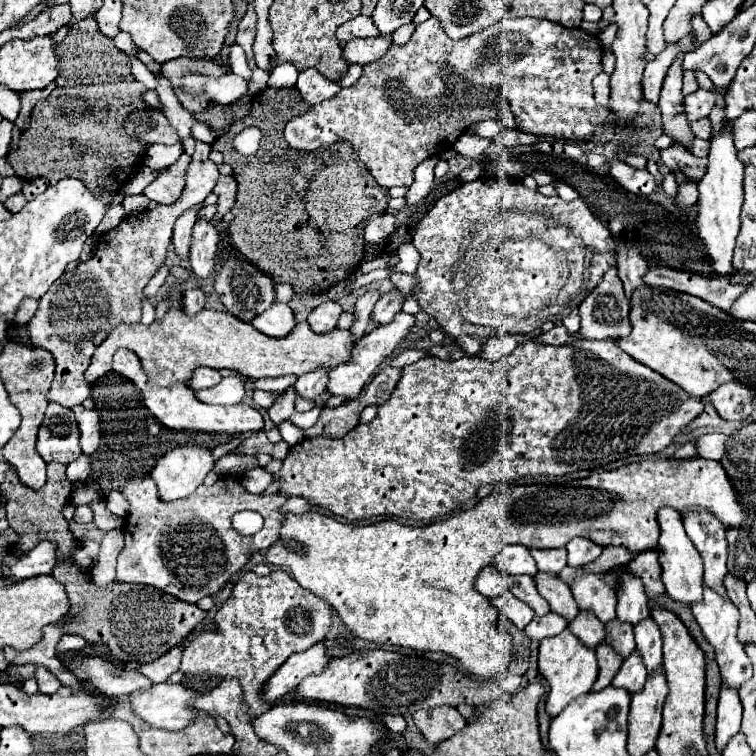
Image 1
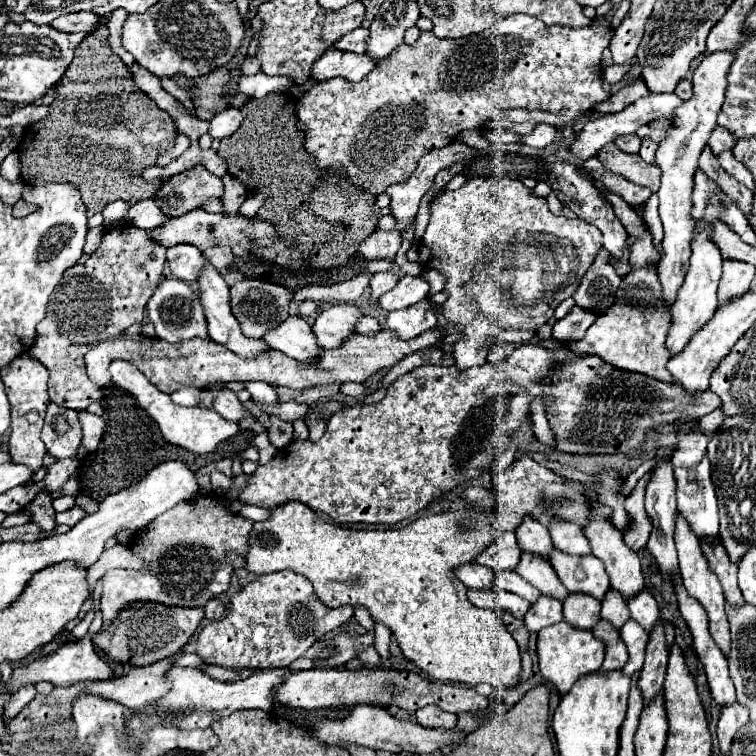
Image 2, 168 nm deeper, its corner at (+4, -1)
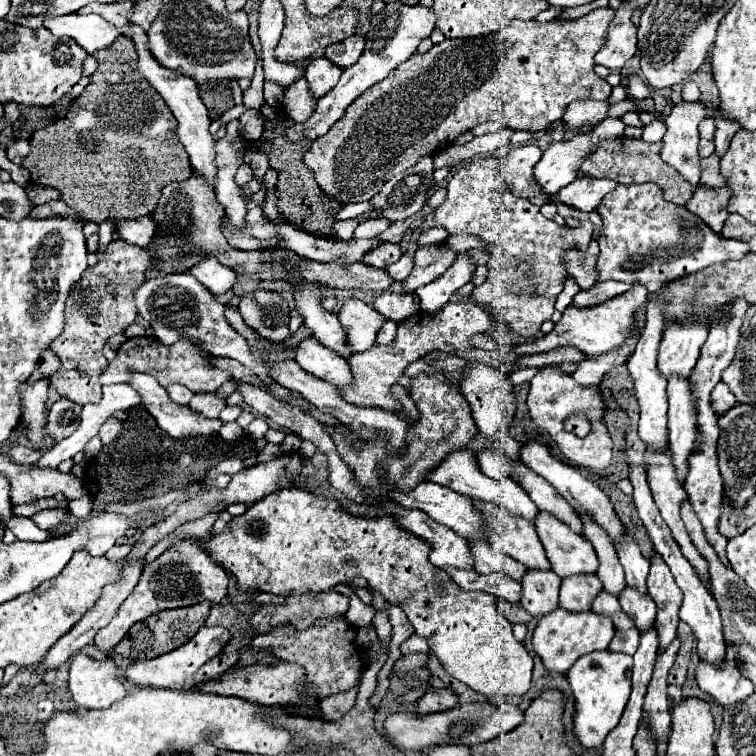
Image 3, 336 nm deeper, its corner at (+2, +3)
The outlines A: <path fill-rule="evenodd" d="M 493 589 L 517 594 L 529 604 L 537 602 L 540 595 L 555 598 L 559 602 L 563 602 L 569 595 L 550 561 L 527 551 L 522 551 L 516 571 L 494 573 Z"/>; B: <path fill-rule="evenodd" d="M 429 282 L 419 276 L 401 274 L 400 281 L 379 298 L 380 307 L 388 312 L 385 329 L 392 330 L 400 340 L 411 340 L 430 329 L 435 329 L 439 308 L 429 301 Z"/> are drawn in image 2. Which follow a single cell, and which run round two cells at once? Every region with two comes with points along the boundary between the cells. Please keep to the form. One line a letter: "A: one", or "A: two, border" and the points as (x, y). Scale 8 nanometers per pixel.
A: two, border (515, 571), (533, 585), (540, 594)
B: two, border (427, 297), (415, 301), (406, 307), (393, 309), (388, 312)

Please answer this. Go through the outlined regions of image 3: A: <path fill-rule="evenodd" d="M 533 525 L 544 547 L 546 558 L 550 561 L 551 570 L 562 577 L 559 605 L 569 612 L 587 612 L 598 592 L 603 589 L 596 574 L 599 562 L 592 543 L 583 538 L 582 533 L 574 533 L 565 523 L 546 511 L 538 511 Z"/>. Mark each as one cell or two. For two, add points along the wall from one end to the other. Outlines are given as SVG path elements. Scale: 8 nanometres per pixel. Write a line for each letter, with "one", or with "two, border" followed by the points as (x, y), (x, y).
A: two, border (595, 573), (574, 573), (562, 578)

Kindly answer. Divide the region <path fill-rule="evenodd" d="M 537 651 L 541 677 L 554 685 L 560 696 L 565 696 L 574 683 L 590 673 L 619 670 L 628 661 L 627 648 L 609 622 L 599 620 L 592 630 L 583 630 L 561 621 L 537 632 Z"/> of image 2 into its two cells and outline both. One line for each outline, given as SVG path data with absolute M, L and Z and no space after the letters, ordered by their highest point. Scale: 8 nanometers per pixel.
M601 619L591 631L592 635L604 643L605 656L600 673L622 669L628 661L628 654L620 632L616 631L616 628L613 628L609 622Z
M561 621L537 632L537 651L541 677L546 684L554 685L560 696L565 696L574 683L583 676L599 672L604 661L604 643L591 630L583 630Z

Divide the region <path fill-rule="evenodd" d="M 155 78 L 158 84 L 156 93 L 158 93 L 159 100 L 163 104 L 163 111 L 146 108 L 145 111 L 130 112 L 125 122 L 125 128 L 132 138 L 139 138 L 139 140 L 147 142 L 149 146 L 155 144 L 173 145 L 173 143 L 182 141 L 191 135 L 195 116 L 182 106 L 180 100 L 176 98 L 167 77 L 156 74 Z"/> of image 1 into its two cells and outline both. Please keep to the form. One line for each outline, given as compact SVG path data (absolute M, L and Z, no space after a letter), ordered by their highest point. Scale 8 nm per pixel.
M156 74L157 91L159 100L163 104L164 115L168 118L170 125L173 125L179 133L179 140L182 141L191 135L191 127L194 124L195 116L188 109L182 106L180 100L176 98L170 81L162 74Z
M146 108L145 111L130 112L125 122L125 128L132 138L139 138L149 146L179 142L179 133L163 111Z

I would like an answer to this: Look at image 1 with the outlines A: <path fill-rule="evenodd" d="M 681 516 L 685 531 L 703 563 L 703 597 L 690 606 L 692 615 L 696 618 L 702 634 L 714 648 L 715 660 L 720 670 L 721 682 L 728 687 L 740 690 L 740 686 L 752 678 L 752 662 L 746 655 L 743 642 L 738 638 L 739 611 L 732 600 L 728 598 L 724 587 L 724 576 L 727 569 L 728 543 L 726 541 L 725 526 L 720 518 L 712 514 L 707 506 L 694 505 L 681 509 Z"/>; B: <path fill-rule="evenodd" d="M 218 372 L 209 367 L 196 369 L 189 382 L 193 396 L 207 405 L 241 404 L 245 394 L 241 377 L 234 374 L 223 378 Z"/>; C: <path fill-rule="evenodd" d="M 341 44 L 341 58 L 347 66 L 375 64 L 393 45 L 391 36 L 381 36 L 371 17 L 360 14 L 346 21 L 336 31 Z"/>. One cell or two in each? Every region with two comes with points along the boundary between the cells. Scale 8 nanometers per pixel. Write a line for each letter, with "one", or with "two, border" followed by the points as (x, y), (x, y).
A: two, border (703, 584), (710, 586), (727, 598)
B: two, border (223, 378), (214, 386), (193, 390)
C: two, border (379, 34), (365, 39), (363, 37), (352, 38), (342, 45)

